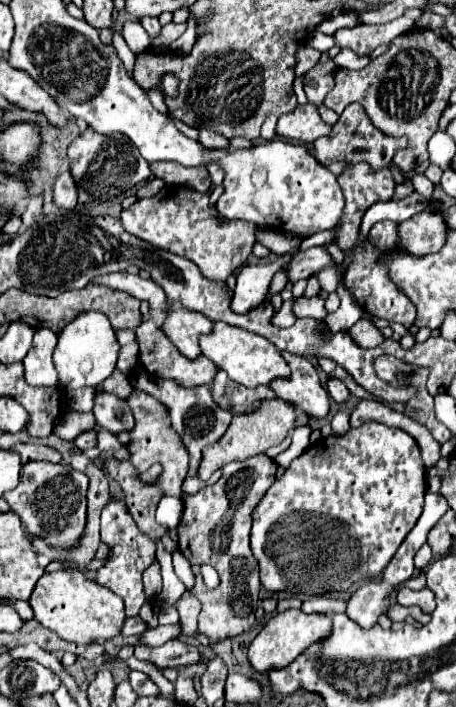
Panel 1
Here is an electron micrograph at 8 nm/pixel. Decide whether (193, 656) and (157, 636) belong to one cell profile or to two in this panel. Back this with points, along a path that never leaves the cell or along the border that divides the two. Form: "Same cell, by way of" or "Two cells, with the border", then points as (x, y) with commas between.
Two cells, with the border (139, 643), (144, 645), (151, 645), (152, 647), (159, 647), (165, 644), (165, 642), (168, 642), (169, 640), (181, 638)

